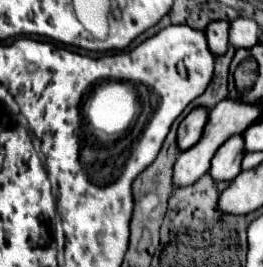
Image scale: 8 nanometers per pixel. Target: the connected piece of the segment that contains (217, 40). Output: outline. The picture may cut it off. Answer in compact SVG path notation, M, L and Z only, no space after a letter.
M217 20L217 22L211 22L205 30L205 36L207 36L207 42L209 42L209 50L219 56L219 54L225 54L227 52L227 46L229 46L229 22L225 20Z

